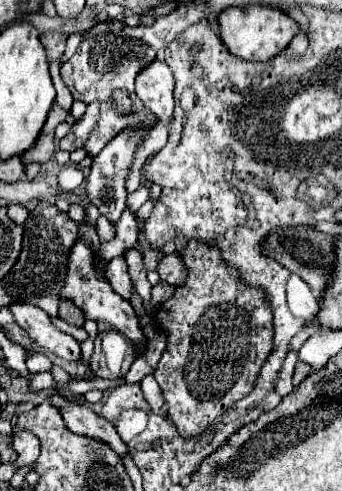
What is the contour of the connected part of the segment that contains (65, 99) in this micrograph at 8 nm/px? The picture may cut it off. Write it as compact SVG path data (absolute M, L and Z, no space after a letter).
M57 59L49 63L49 70L52 82L56 90L56 98L53 104L59 105L64 109L70 110L74 98L60 76L60 70L59 70L60 66L61 66L60 59Z

